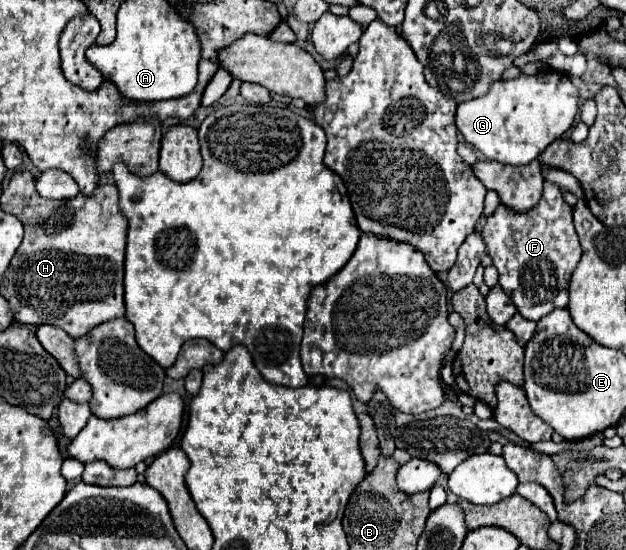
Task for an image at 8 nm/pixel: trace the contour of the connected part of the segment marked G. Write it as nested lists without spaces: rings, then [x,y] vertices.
[[[539,72],[537,76],[521,74],[515,80],[499,80],[491,92],[461,102],[457,106],[457,130],[469,146],[479,150],[483,158],[503,164],[533,162],[553,140],[561,138],[577,114],[577,88],[569,76],[561,72]]]

